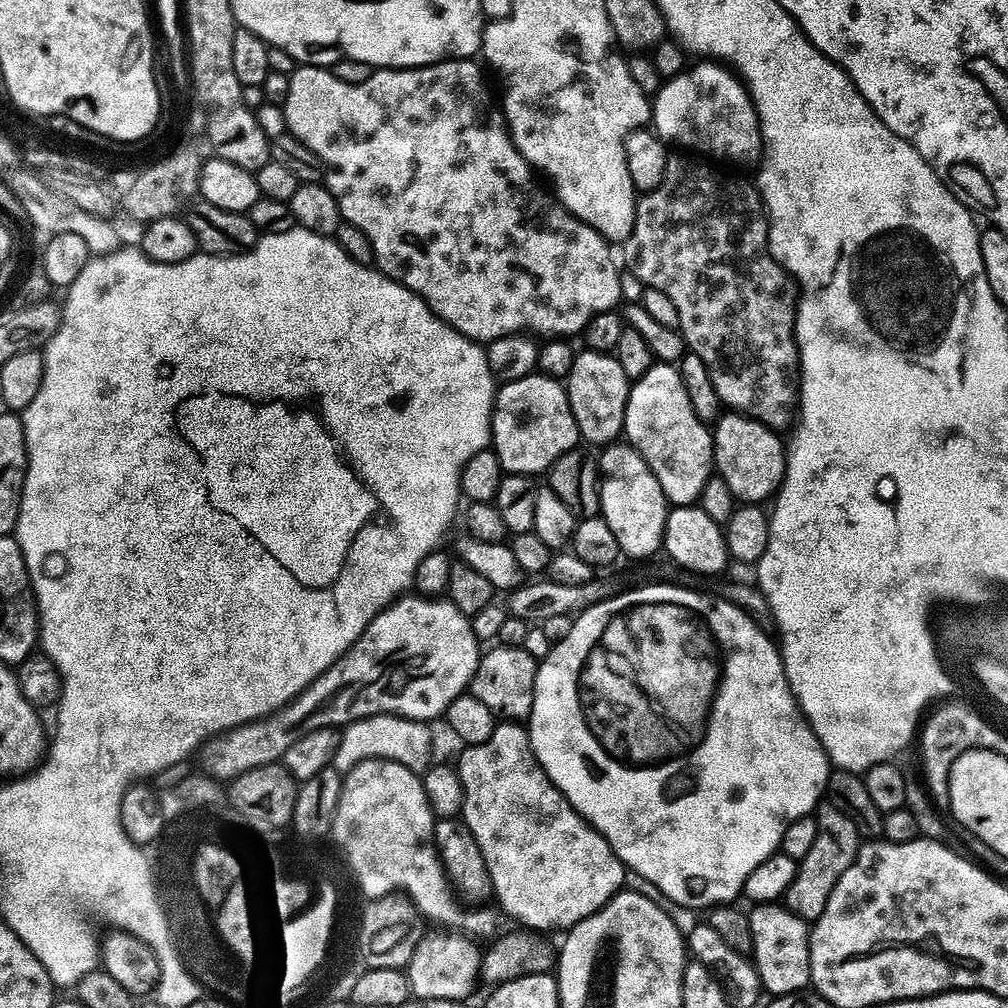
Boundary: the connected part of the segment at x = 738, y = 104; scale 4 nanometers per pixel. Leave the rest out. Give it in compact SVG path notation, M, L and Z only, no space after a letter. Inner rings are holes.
M696 63L700 64L693 68L691 65L661 83L651 101L651 127L669 145L681 144L684 147L681 149L691 150L701 157L713 161L725 160L728 164L759 165L764 154L764 139L747 88L727 67L719 63Z

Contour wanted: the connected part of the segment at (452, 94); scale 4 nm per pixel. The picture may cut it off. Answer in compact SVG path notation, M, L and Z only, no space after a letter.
M449 58L421 68L381 68L373 71L366 82L357 84L342 82L342 78L324 66L297 67L288 78L290 90L282 105L288 123L287 131L310 146L310 150L314 150L314 154L318 154L324 161L323 183L328 185L330 194L334 194L341 217L347 223L358 226L362 234L370 238L370 246L374 246L375 267L418 294L430 306L432 313L454 330L477 342L517 334L544 336L540 338L572 338L575 332L576 335L583 333L594 314L610 312L617 307L616 303L620 300L620 272L612 261L609 241L586 222L573 216L555 195L548 193L547 196L536 185L534 169L526 162L526 158L522 158L508 135L501 109L497 101L496 104L492 101L488 84L476 62L472 58Z

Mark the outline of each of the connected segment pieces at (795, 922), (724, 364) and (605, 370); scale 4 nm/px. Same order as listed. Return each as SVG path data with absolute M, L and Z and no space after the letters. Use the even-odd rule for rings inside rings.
M783 903L757 904L748 912L750 934L752 935L751 959L756 966L760 987L773 997L789 996L809 987L810 946L808 945L809 925L785 908Z
M676 154L669 155L668 161L666 162L666 174L664 175L664 181L654 189L653 192L643 193L637 199L636 202L636 217L634 218L634 226L632 227L632 234L627 240L623 241L622 248L624 248L624 256L632 263L632 272L641 280L641 285L644 288L657 288L662 290L662 294L666 294L666 298L670 298L670 302L674 302L674 307L678 309L678 318L680 319L680 327L678 329L681 336L684 337L684 343L687 351L698 354L698 358L702 358L702 362L706 362L706 370L710 374L710 382L714 382L714 390L718 390L718 398L720 399L721 405L725 409L731 410L733 413L748 416L751 420L757 420L762 422L766 427L773 430L781 430L788 423L793 423L794 417L798 412L798 377L800 375L800 352L796 348L796 305L798 303L798 285L791 276L788 275L786 269L773 256L768 254L768 213L764 210L764 199L760 197L760 189L755 183L752 184L748 180L743 180L740 176L727 176L724 172L719 172L716 167L711 163L705 162L700 158L693 158L688 154L680 154L684 156L676 156Z
M583 351L576 352L574 366L566 378L570 410L574 414L574 422L578 422L578 430L585 441L607 446L624 431L630 381L615 355L607 352Z

